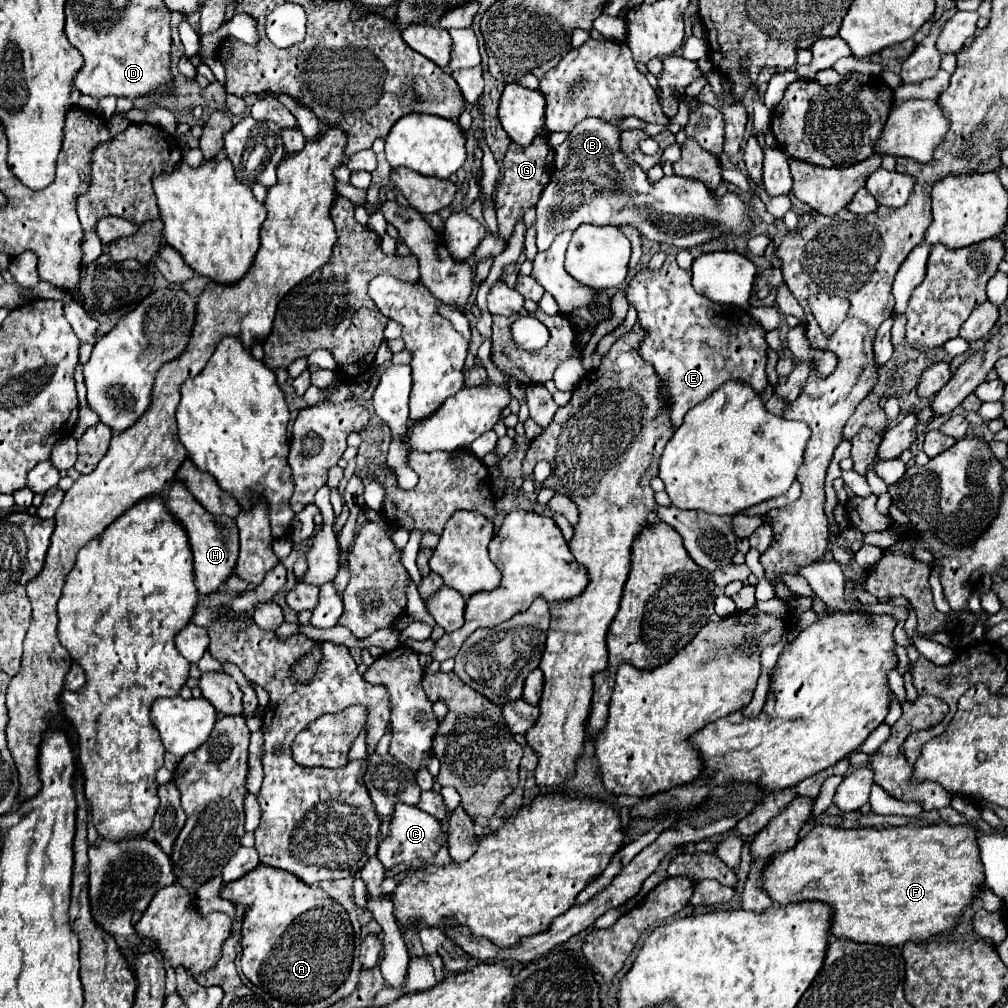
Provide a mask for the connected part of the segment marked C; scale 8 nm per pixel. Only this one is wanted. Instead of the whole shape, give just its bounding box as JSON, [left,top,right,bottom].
[378,803,444,869]

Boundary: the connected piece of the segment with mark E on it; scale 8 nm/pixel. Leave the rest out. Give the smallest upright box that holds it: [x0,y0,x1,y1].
[626,253,768,427]

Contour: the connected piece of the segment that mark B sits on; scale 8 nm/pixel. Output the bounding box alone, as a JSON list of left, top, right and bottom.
[536,117,752,251]

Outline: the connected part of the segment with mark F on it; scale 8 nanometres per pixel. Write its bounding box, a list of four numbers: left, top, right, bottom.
[760,823,984,945]

